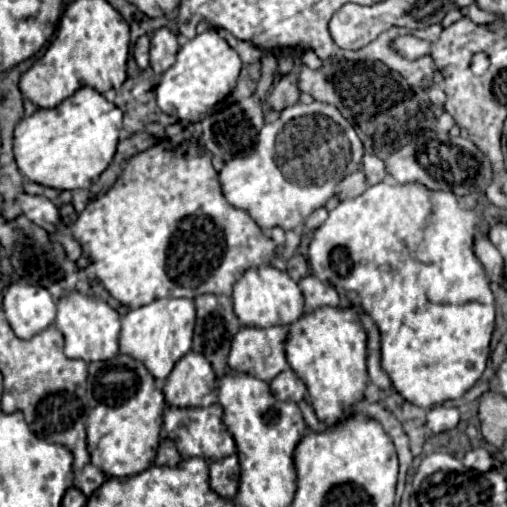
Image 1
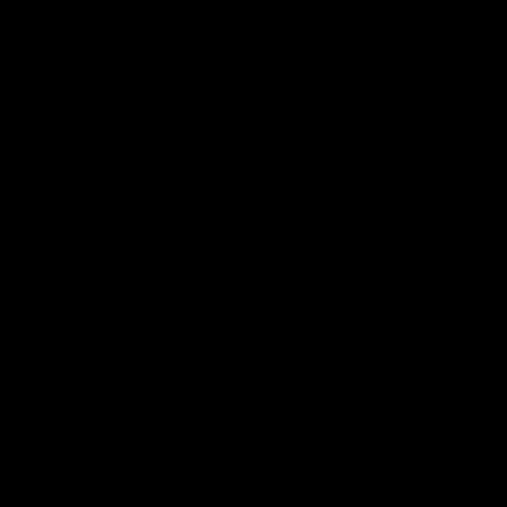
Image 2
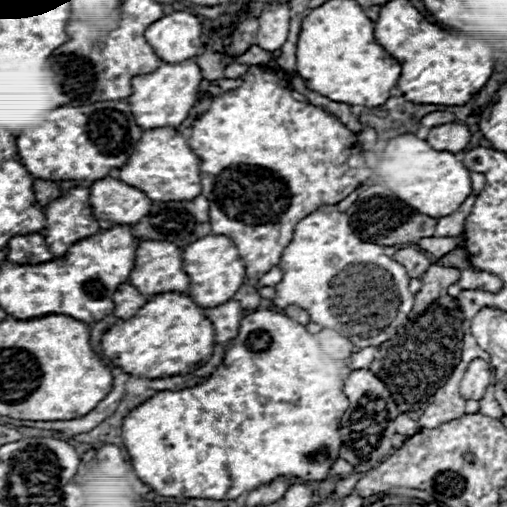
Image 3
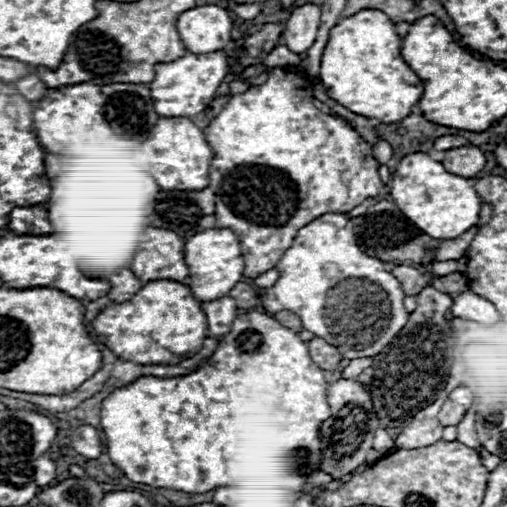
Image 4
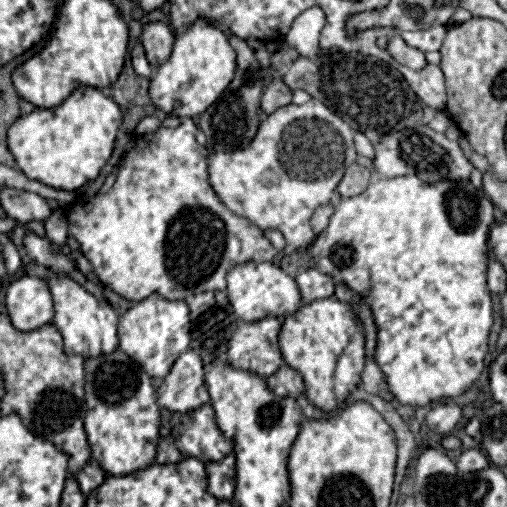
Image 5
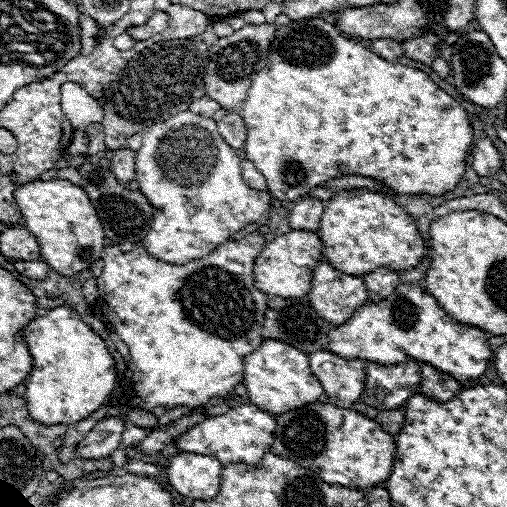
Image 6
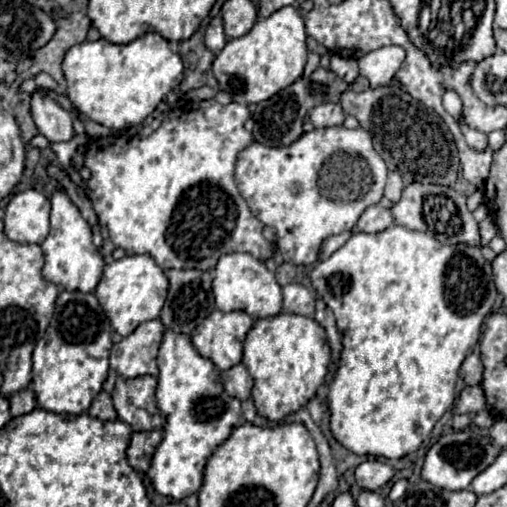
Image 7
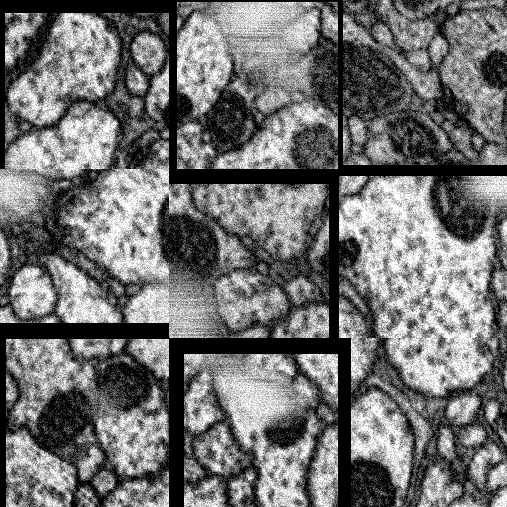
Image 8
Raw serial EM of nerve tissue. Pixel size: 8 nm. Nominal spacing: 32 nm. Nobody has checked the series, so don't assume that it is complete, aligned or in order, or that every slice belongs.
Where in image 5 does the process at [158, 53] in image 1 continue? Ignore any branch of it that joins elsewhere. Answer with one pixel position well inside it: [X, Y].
[158, 39]

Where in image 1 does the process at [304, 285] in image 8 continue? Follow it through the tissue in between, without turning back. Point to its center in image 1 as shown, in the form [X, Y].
[318, 296]

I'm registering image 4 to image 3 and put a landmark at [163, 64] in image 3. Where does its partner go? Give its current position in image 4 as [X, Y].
[187, 54]

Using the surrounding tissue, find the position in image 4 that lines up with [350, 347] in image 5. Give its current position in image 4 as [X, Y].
[159, 349]

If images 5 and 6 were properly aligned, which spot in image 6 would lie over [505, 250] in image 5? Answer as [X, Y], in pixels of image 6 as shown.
[364, 28]

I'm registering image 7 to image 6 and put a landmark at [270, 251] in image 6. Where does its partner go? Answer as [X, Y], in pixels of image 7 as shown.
[258, 270]

